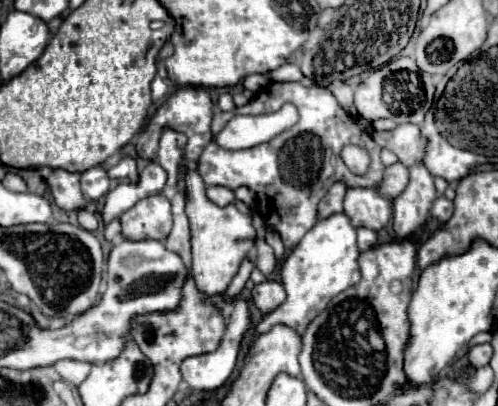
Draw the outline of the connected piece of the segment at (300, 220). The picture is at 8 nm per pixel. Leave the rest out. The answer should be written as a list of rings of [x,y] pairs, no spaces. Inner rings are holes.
[[[272,81],[244,107],[236,107],[228,113],[218,111],[212,121],[212,133],[218,133],[232,115],[274,113],[286,101],[294,103],[300,113],[300,119],[292,129],[282,131],[268,143],[242,151],[228,151],[218,147],[216,143],[210,143],[196,163],[198,173],[206,185],[224,185],[228,189],[248,187],[250,191],[254,191],[260,213],[264,215],[266,223],[282,237],[286,249],[294,249],[300,239],[316,225],[316,205],[326,195],[332,183],[340,181],[346,187],[376,187],[382,179],[384,165],[380,161],[380,147],[366,131],[358,129],[356,121],[338,105],[330,89],[324,87],[302,87],[300,83]],[[348,143],[362,145],[364,149],[368,149],[372,157],[368,173],[354,175],[346,169],[340,159],[340,151]]]

